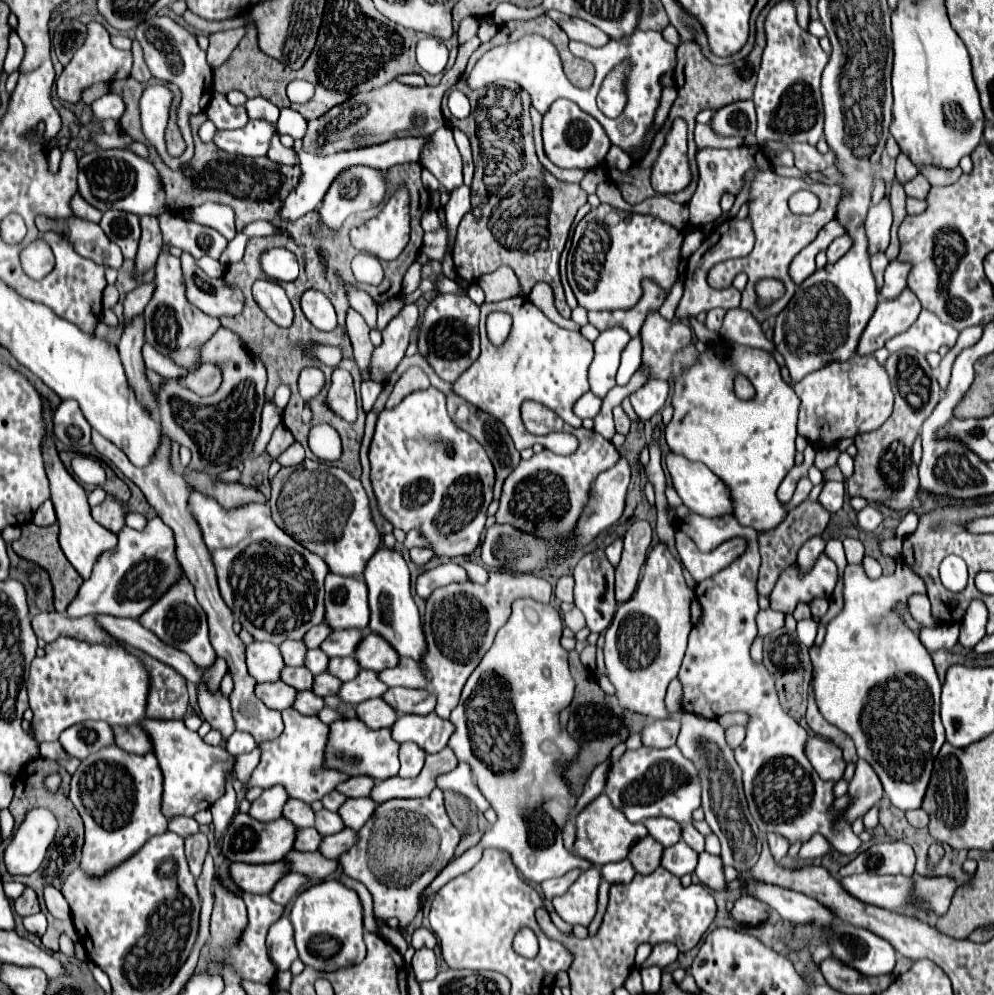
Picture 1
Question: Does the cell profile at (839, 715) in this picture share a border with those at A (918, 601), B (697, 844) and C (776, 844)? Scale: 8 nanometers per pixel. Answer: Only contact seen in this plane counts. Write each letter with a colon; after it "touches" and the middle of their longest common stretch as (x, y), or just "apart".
A: touches (914, 594)
B: apart
C: apart

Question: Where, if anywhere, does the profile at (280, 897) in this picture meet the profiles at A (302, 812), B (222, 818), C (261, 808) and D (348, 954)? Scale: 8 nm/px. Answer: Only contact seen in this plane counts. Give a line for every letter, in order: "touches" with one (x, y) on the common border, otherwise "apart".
A: apart
B: apart
C: apart
D: touches (300, 891)

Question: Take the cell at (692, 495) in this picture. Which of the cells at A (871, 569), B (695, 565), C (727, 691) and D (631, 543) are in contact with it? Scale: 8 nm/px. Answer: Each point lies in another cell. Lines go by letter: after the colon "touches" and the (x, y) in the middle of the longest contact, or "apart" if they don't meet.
A: apart
B: apart
C: touches (710, 517)
D: apart

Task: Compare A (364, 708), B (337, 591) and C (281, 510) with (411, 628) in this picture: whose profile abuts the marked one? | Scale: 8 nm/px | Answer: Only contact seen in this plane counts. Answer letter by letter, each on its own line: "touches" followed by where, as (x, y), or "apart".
A: apart
B: touches (367, 602)
C: touches (368, 560)

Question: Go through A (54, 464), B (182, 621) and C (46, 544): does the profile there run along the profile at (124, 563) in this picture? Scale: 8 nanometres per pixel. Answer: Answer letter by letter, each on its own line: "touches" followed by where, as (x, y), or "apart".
A: touches (99, 557)
B: touches (161, 595)
C: touches (75, 596)

